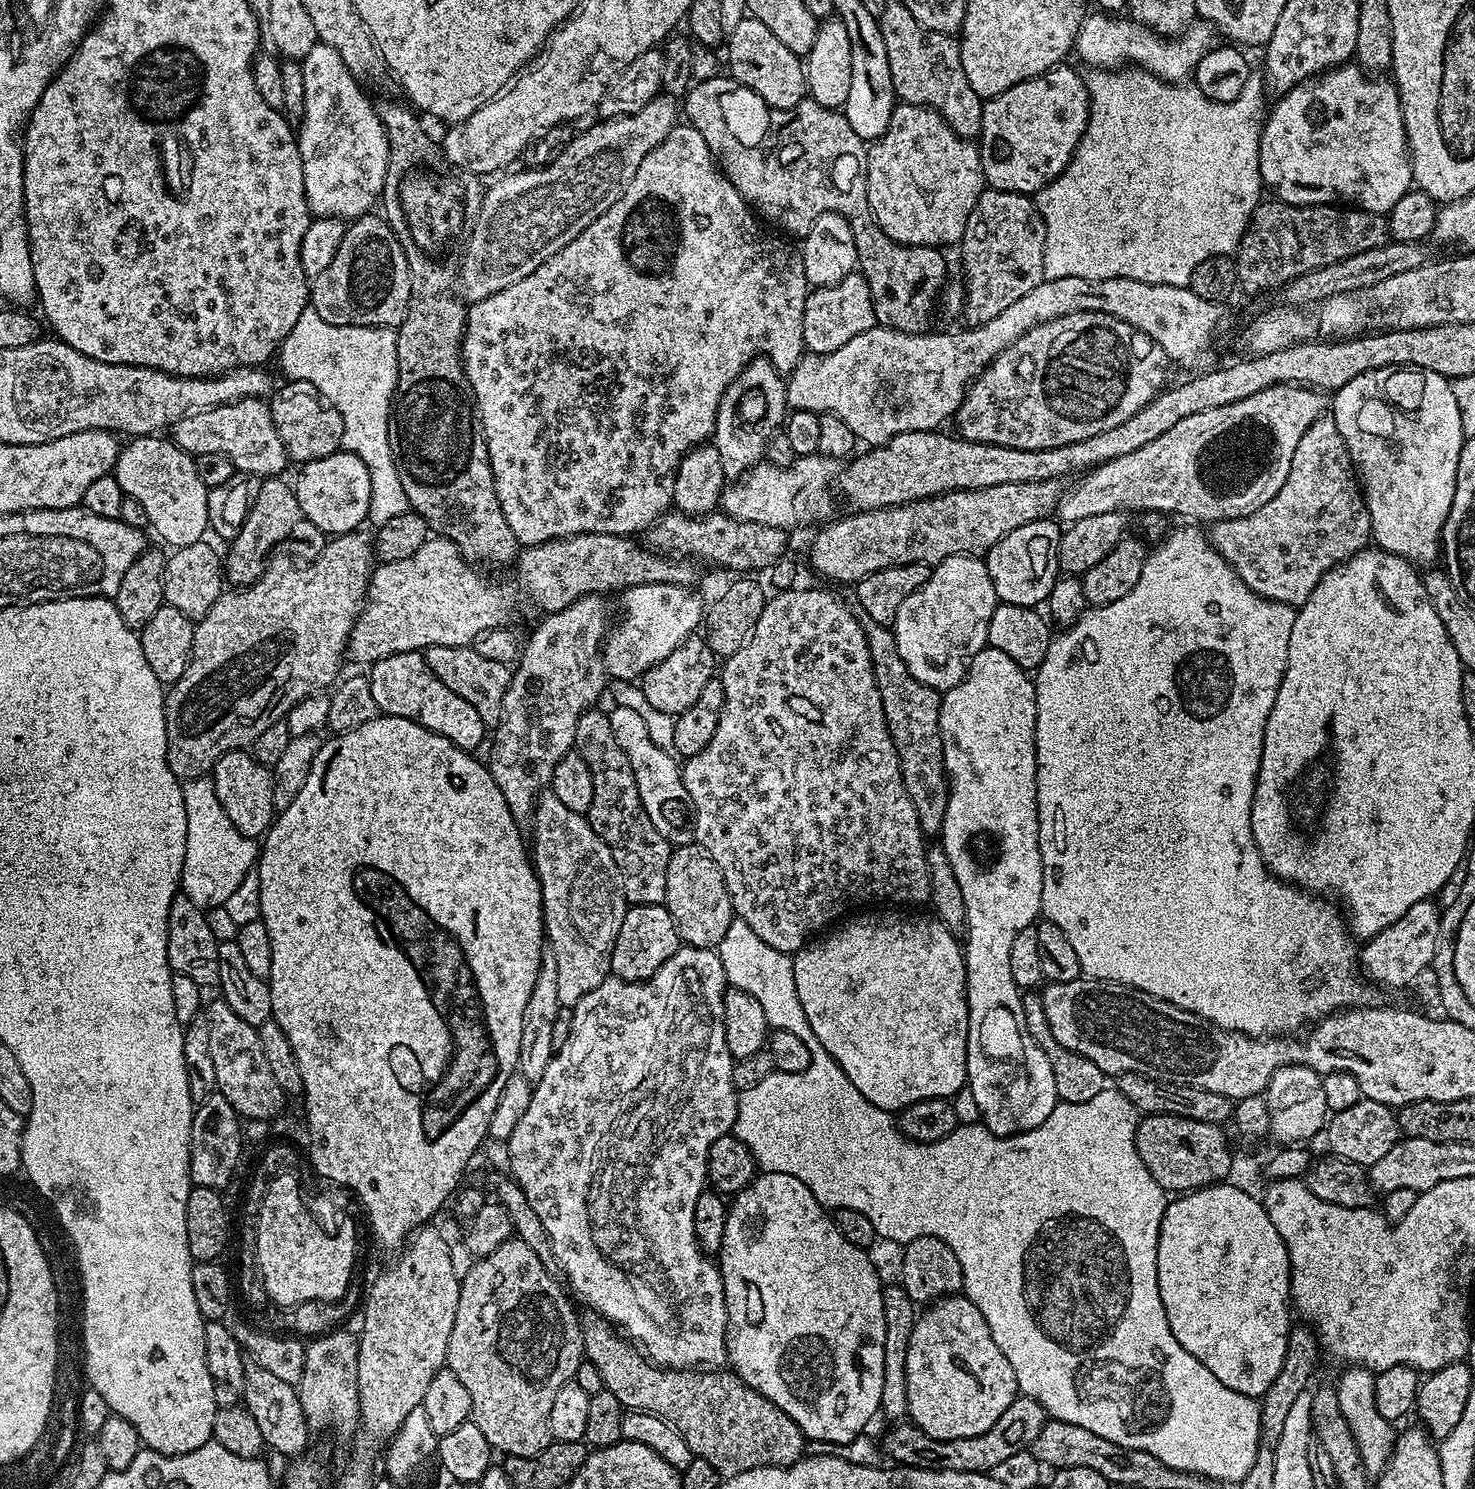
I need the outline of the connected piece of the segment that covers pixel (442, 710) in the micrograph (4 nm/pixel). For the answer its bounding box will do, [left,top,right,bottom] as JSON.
[367,652,486,752]

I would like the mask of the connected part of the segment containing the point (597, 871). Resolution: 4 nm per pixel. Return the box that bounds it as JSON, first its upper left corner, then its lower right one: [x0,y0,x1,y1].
[530,790,630,1009]

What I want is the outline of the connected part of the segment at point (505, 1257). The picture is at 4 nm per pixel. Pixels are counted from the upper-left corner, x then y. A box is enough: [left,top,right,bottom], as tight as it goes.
[446,1238,585,1457]

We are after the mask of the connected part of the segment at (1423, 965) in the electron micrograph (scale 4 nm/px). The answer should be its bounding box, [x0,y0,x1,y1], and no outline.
[1358,899,1442,988]

